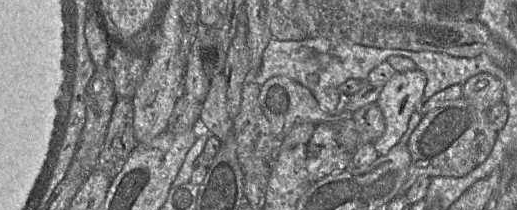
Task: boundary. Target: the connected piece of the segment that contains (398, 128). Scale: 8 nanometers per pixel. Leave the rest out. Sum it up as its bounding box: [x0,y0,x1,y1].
[373,69,426,156]

